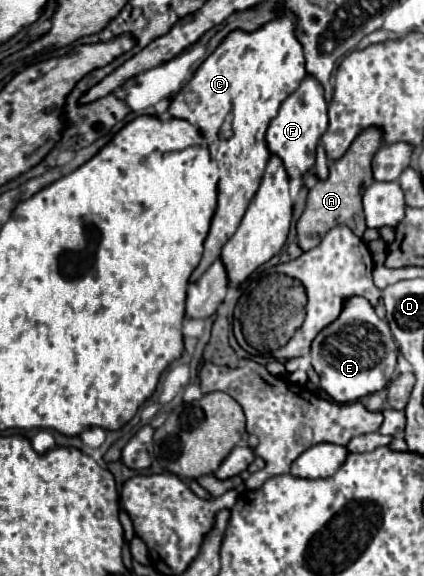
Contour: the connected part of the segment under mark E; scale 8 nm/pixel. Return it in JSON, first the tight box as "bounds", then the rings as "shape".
{"bounds":[311,297,397,403],"shape":[[[353,297],[345,301],[339,319],[315,337],[311,345],[311,359],[321,377],[323,391],[339,403],[351,403],[387,387],[397,367],[397,345],[389,325],[375,315],[369,301]]]}

